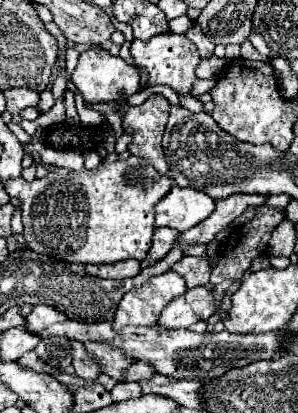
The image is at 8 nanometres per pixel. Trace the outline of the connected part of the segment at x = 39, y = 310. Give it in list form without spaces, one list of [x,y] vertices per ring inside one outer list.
[[[35,305],[33,311],[25,317],[25,327],[33,333],[39,333],[43,329],[47,329],[49,325],[55,325],[55,323],[61,323],[65,321],[67,317],[63,313],[59,313],[57,309],[49,307],[49,305]]]

